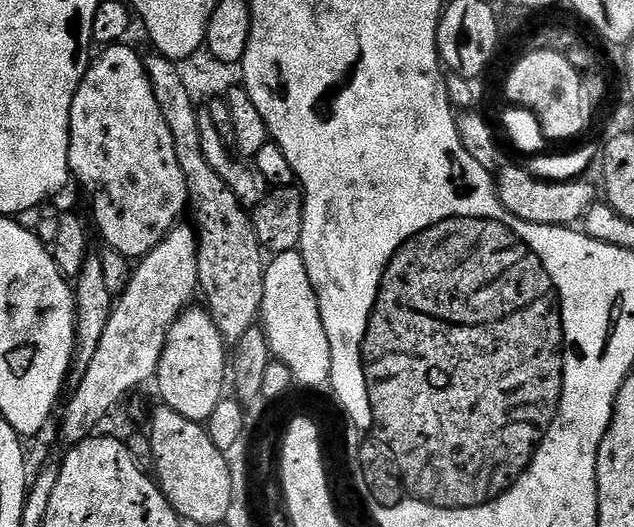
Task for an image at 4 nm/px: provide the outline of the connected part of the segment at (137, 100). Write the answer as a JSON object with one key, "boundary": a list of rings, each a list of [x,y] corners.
{"boundary":[[[128,44],[101,49],[84,74],[70,108],[68,169],[92,197],[92,214],[101,236],[131,260],[143,258],[167,238],[173,226],[181,221],[180,213],[189,205],[186,176],[174,152],[174,136],[170,136],[170,128],[162,120],[162,108],[154,100],[148,73],[144,71],[144,58],[136,55]]]}

